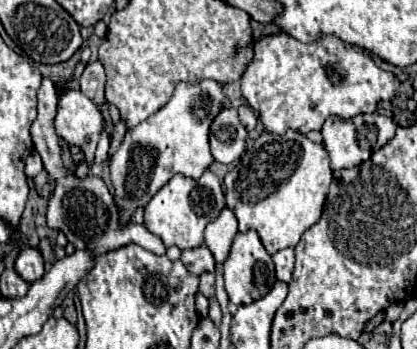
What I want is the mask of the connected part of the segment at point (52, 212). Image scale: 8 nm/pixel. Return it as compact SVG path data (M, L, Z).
M45 77L41 82L41 89L37 92L37 117L31 125L31 139L35 145L35 151L41 155L43 165L49 173L49 179L55 181L55 191L49 197L49 205L47 205L47 225L55 231L63 231L67 235L67 241L79 249L79 251L91 251L93 257L99 257L103 253L115 251L119 247L125 245L141 245L143 249L155 253L155 255L163 255L165 253L165 245L163 241L149 233L145 225L137 225L133 221L121 225L121 211L119 205L115 201L115 197L109 193L107 185L103 183L101 177L93 177L87 175L85 179L77 177L71 169L67 169L63 165L61 159L61 147L59 147L59 135L55 131L55 113L57 113L57 91L55 85L49 77Z

